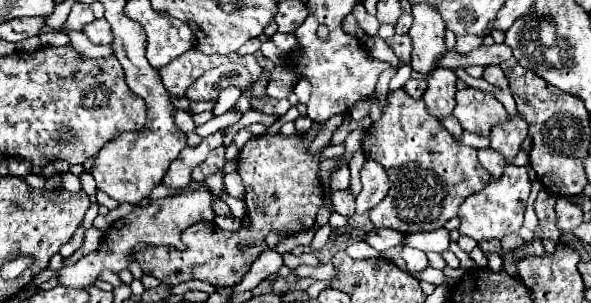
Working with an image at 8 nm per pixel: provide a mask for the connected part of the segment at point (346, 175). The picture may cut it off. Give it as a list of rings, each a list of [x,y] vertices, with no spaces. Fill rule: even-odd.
[[[348,166],[336,170],[332,174],[332,180],[330,180],[330,188],[332,190],[342,190],[342,188],[350,188],[350,172],[348,172]]]

